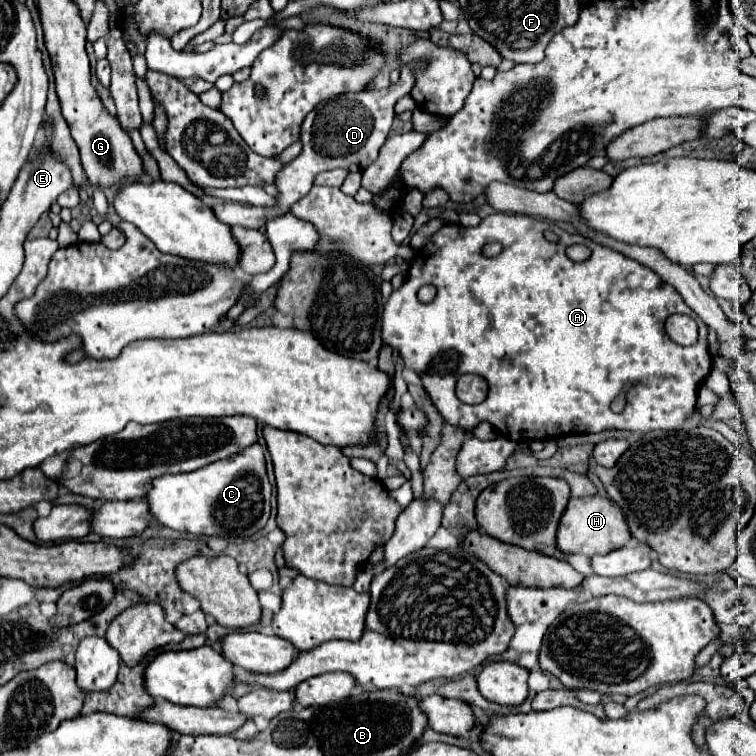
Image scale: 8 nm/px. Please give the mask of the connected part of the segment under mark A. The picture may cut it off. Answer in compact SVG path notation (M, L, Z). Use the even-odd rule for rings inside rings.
M496 212L492 216L486 216L478 226L474 228L464 228L460 224L444 224L428 242L426 246L422 246L420 250L416 250L416 256L414 256L414 262L410 262L410 270L406 274L406 282L392 292L392 296L388 298L388 302L384 304L384 310L382 310L382 342L388 344L390 348L398 350L400 356L404 358L406 362L406 368L412 368L420 378L422 378L422 384L428 392L428 396L432 398L434 406L438 408L438 412L442 414L442 418L464 430L466 434L472 434L472 430L480 424L480 422L490 422L494 426L494 430L498 430L498 434L502 434L504 438L512 440L512 442L518 442L518 444L524 444L524 442L530 442L530 440L548 440L552 436L568 436L568 434L588 434L588 432L602 432L602 430L630 430L630 432L650 432L650 430L678 430L682 428L682 424L696 412L696 390L698 386L704 382L706 374L710 372L712 368L712 360L710 360L710 354L708 354L708 340L706 340L706 332L708 332L708 326L696 316L692 314L692 308L688 308L680 294L676 292L674 286L666 284L660 280L660 276L642 266L640 262L608 248L608 246L602 246L578 232L566 232L562 230L560 226L556 226L554 222L548 222L548 220L540 220L540 218L532 218L532 216L524 216L524 214L506 214L506 212ZM546 230L552 230L554 234L558 234L560 242L558 244L552 244L544 238L544 232ZM490 242L500 242L502 244L502 252L498 256L494 256L494 260L490 260L488 256L482 254L482 248ZM568 244L586 244L590 250L592 250L592 256L586 260L586 262L572 262L568 256L566 256L566 246ZM424 284L434 284L438 288L438 294L436 298L430 302L430 304L424 304L418 300L418 290L424 286ZM670 314L688 314L696 320L698 324L698 342L692 344L692 346L680 346L676 342L672 342L668 338L668 334L664 332L664 322ZM462 374L478 374L478 376L484 376L490 390L488 390L488 398L482 402L482 404L476 404L476 406L468 406L464 402L458 400L454 388L456 388L456 380L458 376ZM620 392L626 392L626 408L624 412L620 414L614 414L610 404L612 400L620 394Z

